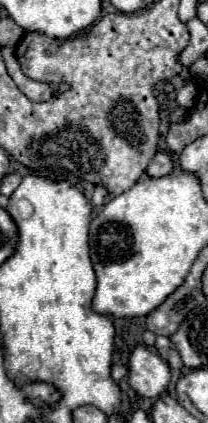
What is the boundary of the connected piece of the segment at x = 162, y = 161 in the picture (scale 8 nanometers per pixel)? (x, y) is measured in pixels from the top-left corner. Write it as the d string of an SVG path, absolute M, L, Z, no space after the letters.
M157 152L145 170L145 174L151 178L159 178L159 176L165 176L171 172L173 172L173 162L171 162L169 152Z

